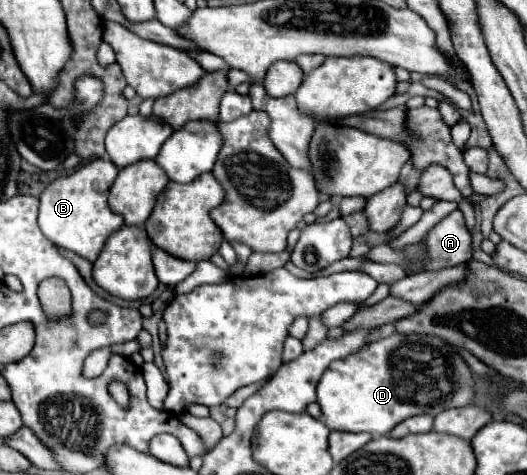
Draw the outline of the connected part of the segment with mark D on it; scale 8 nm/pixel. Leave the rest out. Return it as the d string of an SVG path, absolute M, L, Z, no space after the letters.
M393 334L383 340L365 344L355 354L331 362L317 386L317 404L323 412L321 420L329 426L329 430L369 432L375 436L387 436L399 422L417 414L437 416L447 408L469 406L473 398L475 380L459 350L429 334Z

